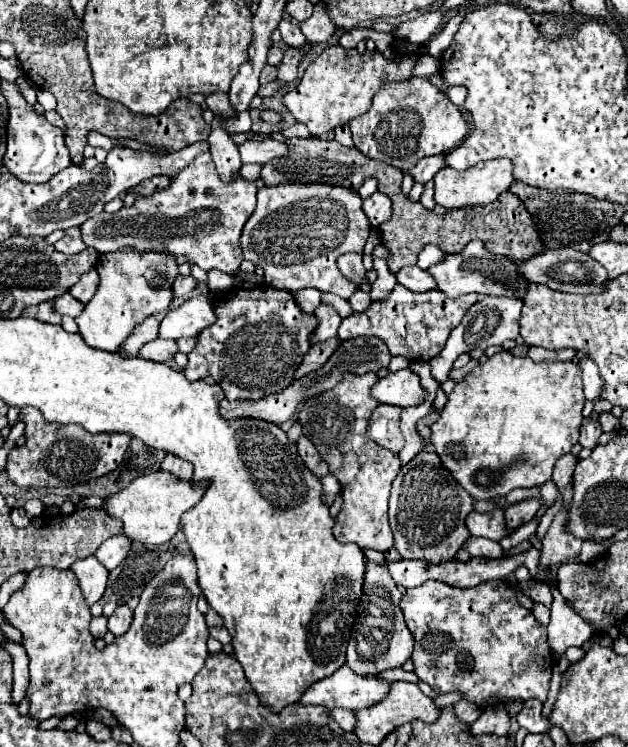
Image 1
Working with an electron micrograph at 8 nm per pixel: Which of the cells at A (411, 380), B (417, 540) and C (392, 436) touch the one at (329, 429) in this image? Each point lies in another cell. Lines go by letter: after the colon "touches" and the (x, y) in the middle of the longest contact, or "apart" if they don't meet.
A: touches (372, 396)
B: touches (387, 508)
C: touches (375, 440)

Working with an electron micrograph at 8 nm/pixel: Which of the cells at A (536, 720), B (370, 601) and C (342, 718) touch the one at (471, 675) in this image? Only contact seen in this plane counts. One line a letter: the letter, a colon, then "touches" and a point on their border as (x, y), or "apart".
A: touches (534, 699)
B: touches (406, 625)
C: apart

